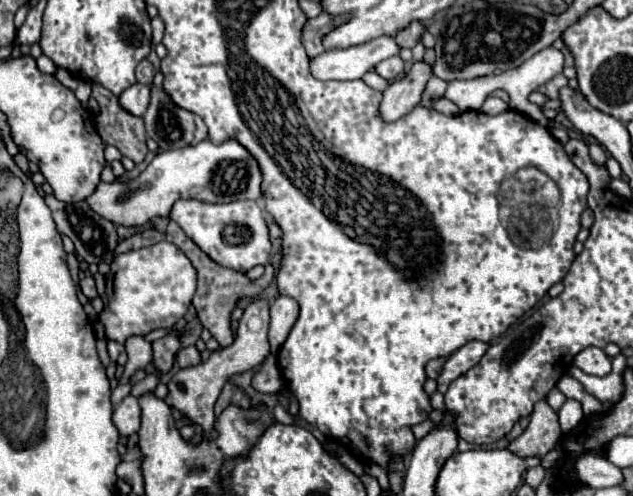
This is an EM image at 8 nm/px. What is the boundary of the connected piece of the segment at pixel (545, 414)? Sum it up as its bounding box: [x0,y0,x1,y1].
[509,401,563,455]

